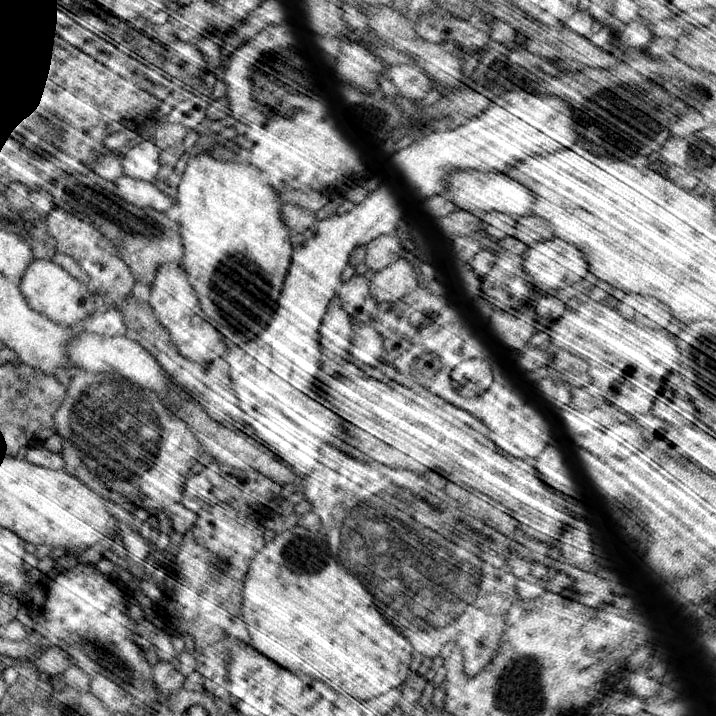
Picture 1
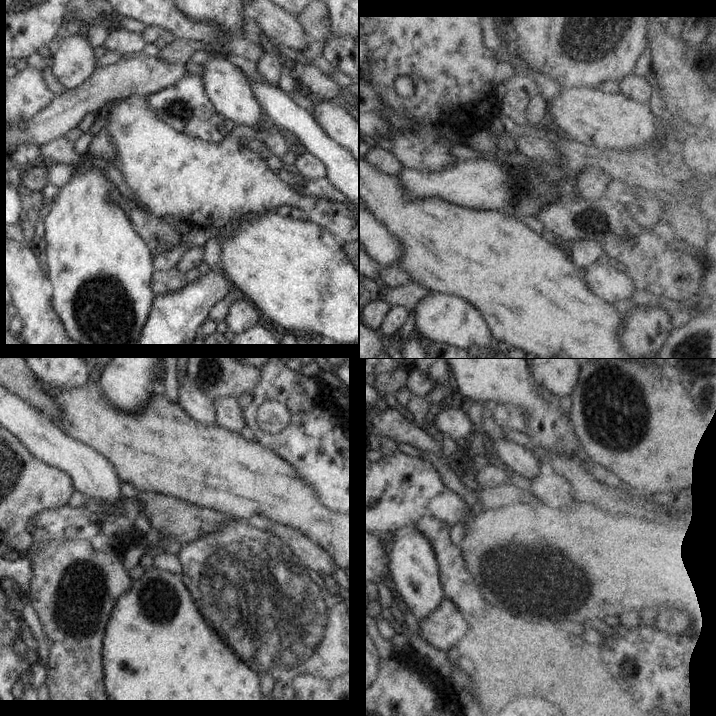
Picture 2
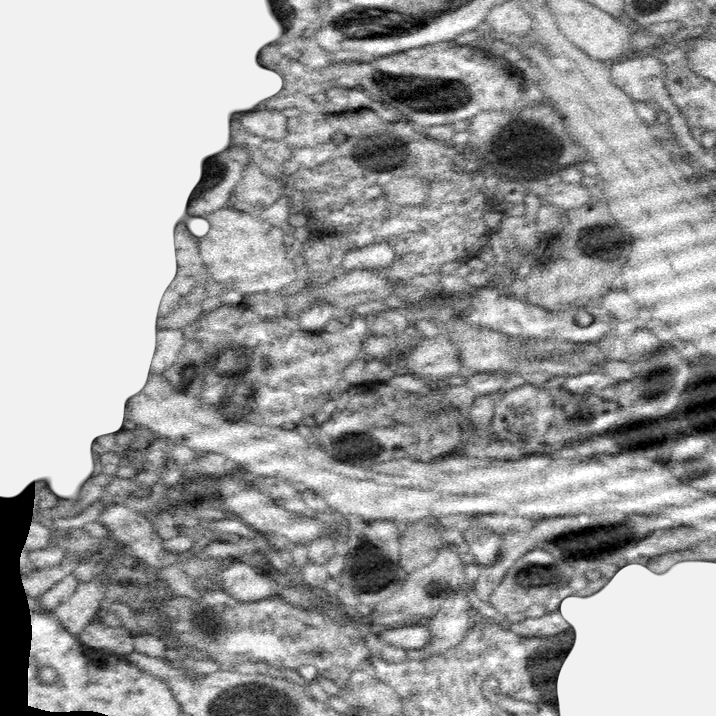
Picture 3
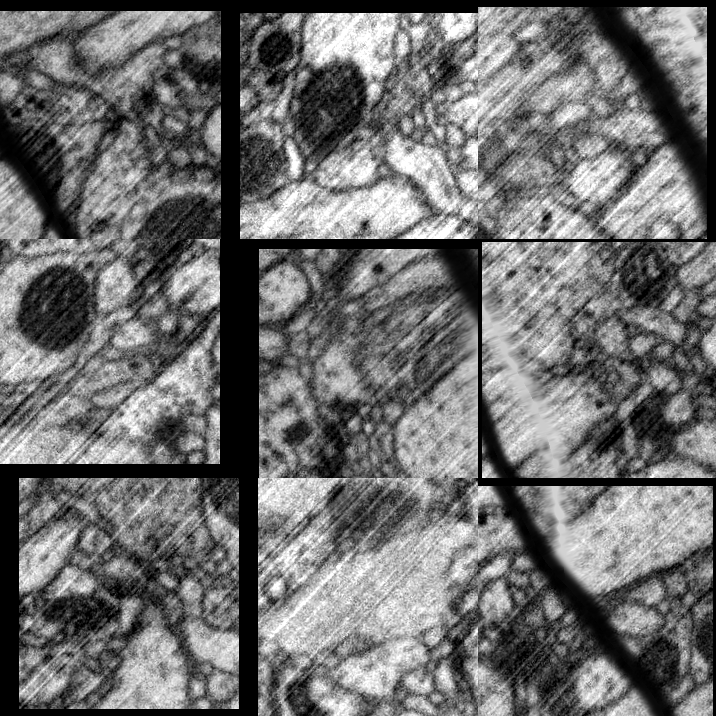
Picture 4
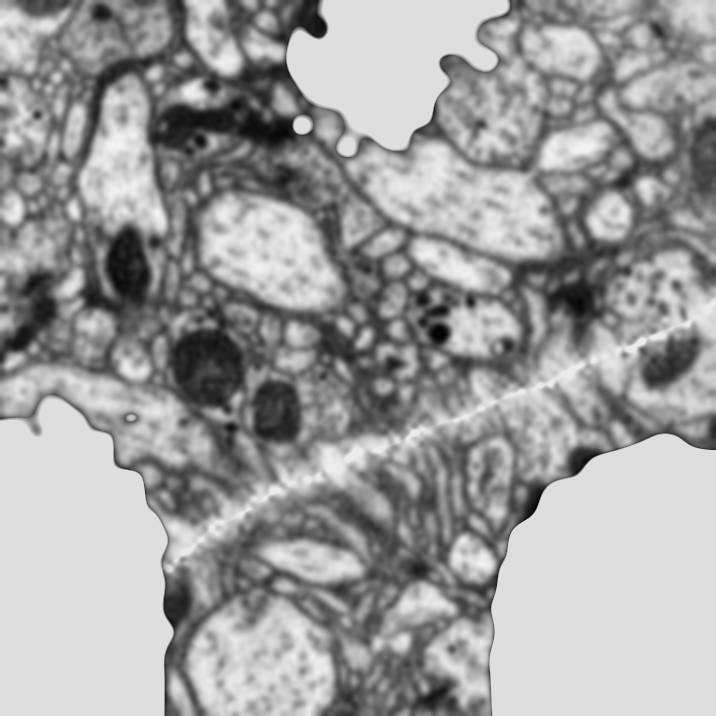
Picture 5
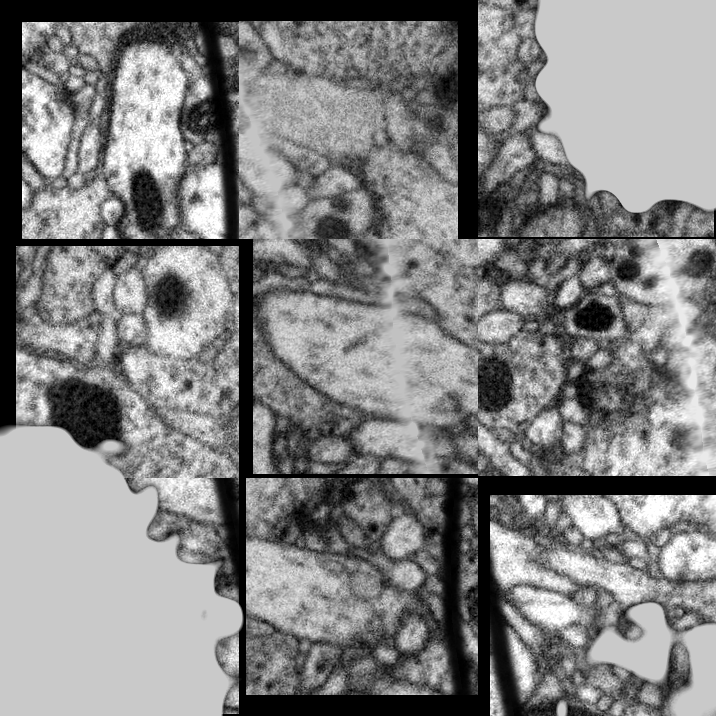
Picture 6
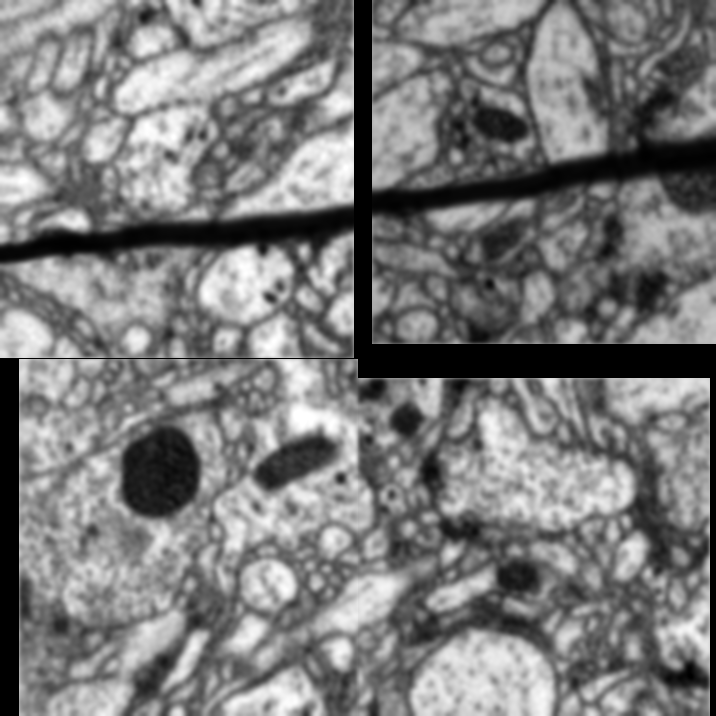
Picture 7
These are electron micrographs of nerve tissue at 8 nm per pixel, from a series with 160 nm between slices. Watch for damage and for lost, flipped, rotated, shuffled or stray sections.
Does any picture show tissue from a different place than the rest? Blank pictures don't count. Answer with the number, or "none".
3

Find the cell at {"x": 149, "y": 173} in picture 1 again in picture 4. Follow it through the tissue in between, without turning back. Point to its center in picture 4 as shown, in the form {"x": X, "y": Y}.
{"x": 458, "y": 21}

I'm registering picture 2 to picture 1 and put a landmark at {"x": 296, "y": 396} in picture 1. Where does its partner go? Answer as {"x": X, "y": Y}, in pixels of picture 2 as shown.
{"x": 158, "y": 433}

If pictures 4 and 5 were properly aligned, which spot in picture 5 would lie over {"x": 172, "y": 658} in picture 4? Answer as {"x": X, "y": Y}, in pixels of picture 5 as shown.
{"x": 94, "y": 162}

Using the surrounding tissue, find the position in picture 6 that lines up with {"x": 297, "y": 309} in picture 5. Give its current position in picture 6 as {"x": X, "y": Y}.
{"x": 500, "y": 273}

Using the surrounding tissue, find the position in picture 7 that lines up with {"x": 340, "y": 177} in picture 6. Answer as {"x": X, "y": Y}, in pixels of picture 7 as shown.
{"x": 125, "y": 713}

